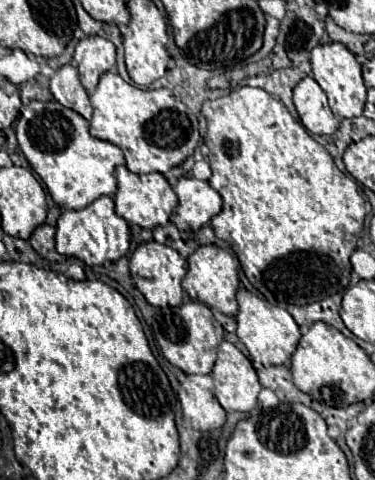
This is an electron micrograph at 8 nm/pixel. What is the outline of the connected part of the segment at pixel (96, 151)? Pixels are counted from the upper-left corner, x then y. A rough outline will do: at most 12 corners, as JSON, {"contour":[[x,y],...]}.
{"contour":[[58,101],[16,137],[60,207],[116,193],[122,151]]}

